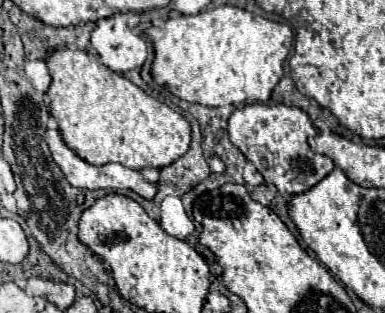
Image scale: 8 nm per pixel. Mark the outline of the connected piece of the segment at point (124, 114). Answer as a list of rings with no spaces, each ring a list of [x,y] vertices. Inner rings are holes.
[[[55,48],[53,52],[47,54],[45,62],[51,74],[51,84],[47,90],[51,116],[59,124],[63,142],[83,160],[93,162],[95,166],[101,166],[105,162],[119,162],[131,170],[165,168],[189,150],[189,142],[191,142],[189,122],[179,112],[171,110],[167,104],[145,94],[139,86],[129,82],[125,76],[103,66],[97,60],[97,56],[81,50]]]

